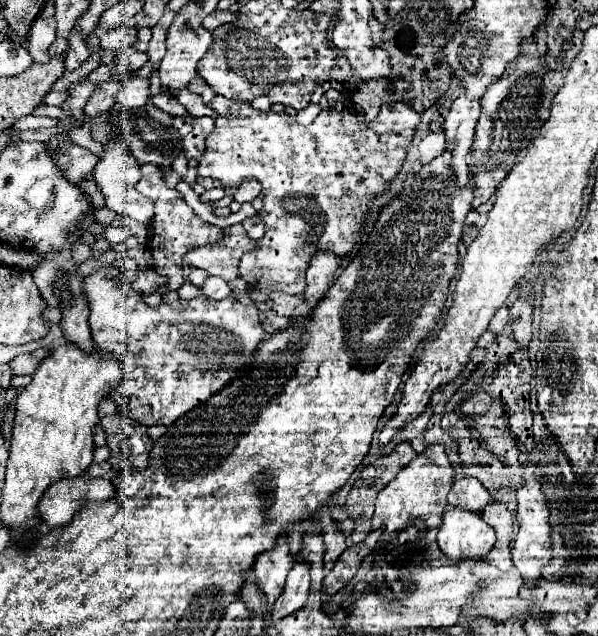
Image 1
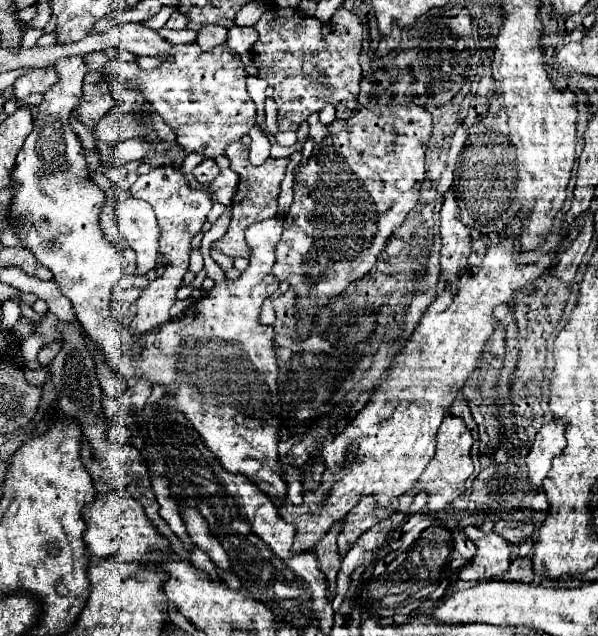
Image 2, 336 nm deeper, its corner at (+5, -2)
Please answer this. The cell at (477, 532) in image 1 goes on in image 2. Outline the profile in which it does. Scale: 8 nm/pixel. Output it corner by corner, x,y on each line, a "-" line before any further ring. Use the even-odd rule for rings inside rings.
464,527
468,539
476,545
474,559
460,569
462,581
488,581
500,579
510,565
510,549
506,539
498,533
484,533
478,527

